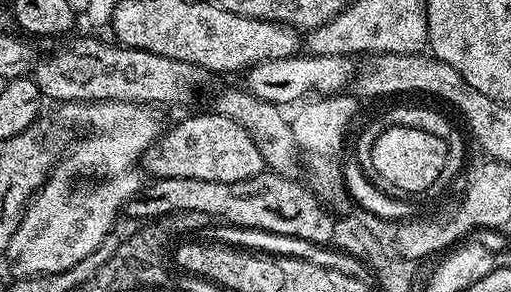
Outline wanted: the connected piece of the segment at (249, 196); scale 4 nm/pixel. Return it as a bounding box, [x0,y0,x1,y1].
[125,171,336,245]

